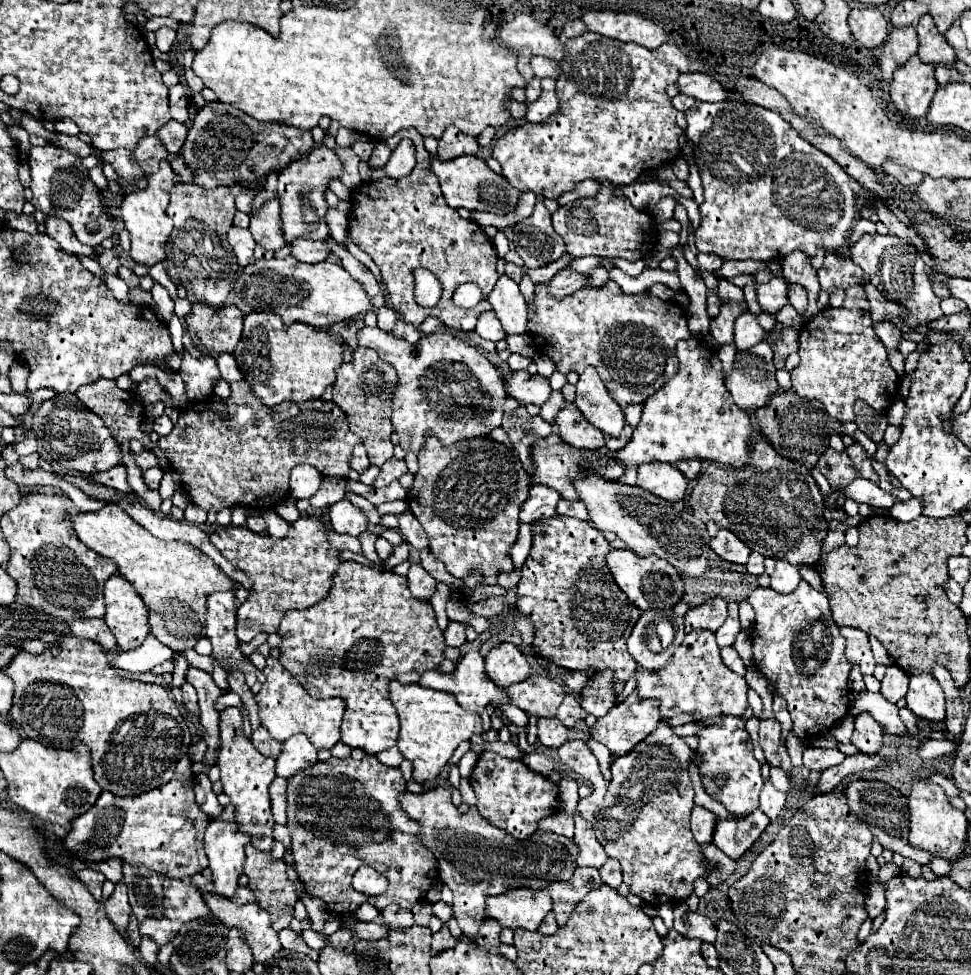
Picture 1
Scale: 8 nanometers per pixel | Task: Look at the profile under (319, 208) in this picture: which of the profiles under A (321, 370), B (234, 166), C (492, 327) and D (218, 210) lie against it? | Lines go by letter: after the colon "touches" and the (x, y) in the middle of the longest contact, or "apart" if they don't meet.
A: apart
B: touches (295, 160)
C: apart
D: apart

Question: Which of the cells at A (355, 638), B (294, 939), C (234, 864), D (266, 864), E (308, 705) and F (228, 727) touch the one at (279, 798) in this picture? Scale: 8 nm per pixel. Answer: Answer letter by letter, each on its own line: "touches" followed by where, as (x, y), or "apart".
A: apart
B: apart
C: apart
D: apart
E: apart
F: touches (270, 802)

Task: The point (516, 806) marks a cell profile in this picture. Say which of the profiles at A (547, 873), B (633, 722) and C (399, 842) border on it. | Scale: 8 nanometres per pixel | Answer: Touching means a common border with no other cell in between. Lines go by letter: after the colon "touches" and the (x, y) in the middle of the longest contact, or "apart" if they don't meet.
A: touches (502, 829)
B: apart
C: apart

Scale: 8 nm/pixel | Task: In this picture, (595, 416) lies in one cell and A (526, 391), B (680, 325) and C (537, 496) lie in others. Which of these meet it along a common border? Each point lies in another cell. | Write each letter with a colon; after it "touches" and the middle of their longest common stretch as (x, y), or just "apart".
A: apart
B: touches (603, 383)
C: apart

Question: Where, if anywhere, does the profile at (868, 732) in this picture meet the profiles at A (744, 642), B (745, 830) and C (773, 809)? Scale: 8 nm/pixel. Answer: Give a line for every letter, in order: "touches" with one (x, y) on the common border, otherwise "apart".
A: apart
B: apart
C: apart

